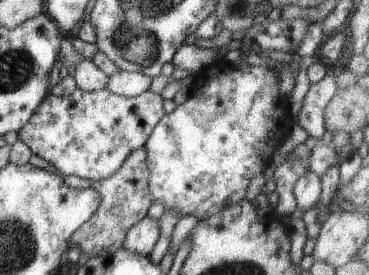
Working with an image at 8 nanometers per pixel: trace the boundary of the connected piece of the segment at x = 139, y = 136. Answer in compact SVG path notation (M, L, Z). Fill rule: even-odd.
M77 88L65 97L50 94L17 132L17 138L30 148L32 154L55 166L62 176L74 175L88 180L102 180L114 174L132 151L145 146L154 126L166 114L162 104L164 104L162 95L151 92L150 89L130 98L114 94L107 88L96 92Z

